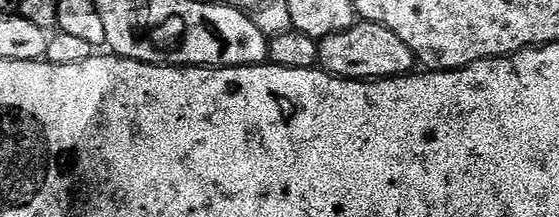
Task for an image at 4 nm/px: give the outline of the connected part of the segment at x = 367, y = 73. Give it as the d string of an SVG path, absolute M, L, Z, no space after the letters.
M356 22L348 30L318 41L318 64L322 71L331 76L340 76L343 80L385 80L391 76L409 76L416 68L412 50L408 50L408 46L404 46L404 42L400 42L400 38L392 34L392 30L365 22Z

